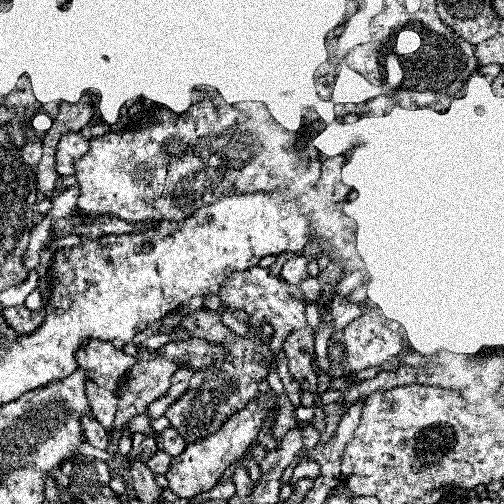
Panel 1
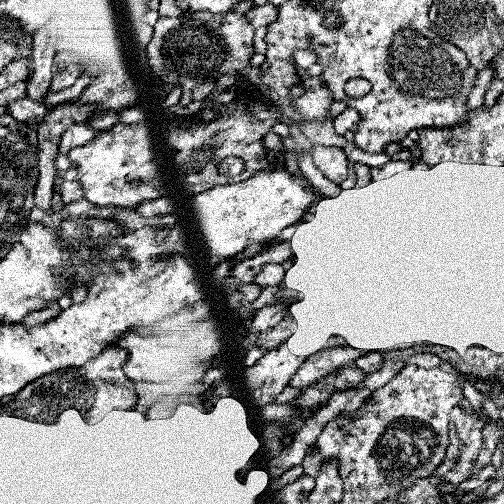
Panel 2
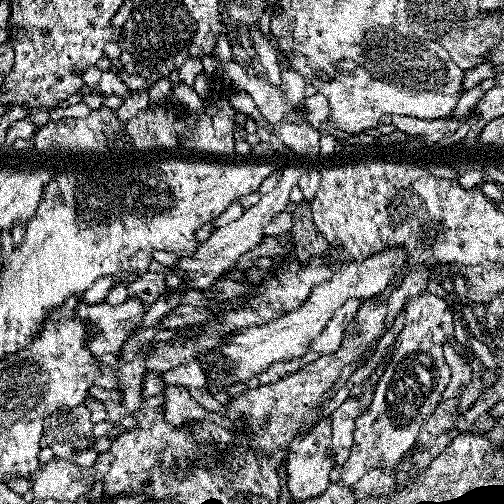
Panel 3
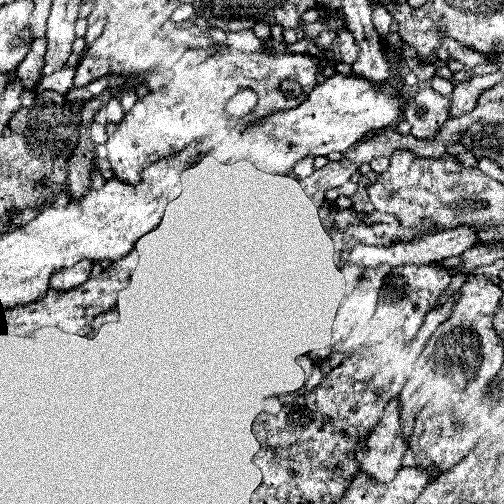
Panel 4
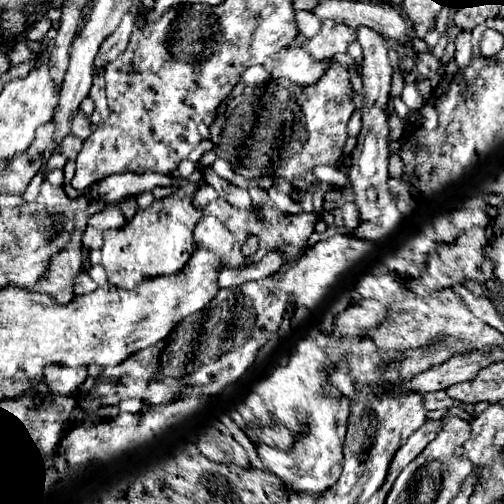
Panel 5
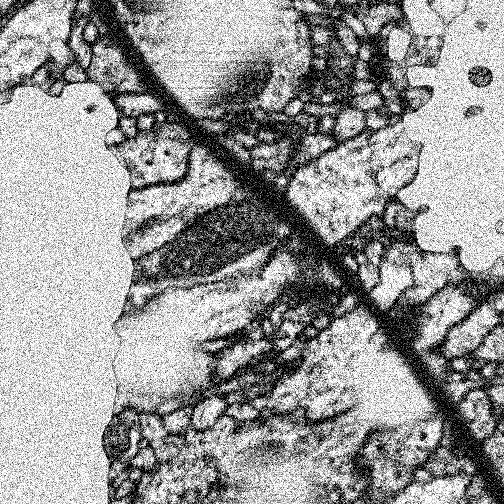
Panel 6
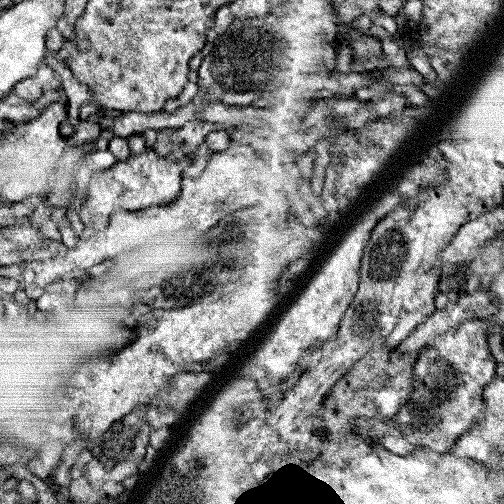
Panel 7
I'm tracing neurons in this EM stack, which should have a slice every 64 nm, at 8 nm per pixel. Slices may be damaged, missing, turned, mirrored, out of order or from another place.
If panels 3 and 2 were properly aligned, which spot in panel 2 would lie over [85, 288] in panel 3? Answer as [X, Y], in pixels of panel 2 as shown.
[144, 326]

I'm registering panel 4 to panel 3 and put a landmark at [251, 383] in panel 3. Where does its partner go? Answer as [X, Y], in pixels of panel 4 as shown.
[317, 381]

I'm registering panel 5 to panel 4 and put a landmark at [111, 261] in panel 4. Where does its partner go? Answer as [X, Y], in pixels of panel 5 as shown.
[107, 368]

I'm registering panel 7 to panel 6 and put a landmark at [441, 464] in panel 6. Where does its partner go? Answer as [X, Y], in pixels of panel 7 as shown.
[400, 442]

